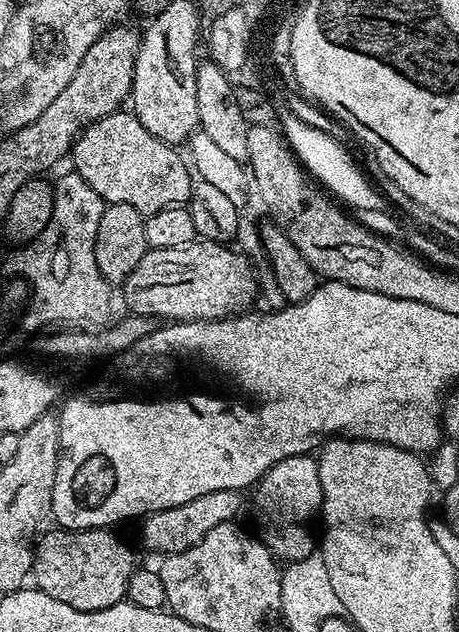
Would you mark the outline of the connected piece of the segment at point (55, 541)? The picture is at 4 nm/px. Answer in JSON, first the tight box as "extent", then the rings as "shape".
{"extent":[32,527,136,613],"shape":[[[54,527],[51,533],[43,532],[37,538],[32,566],[32,581],[52,599],[60,599],[60,603],[68,603],[68,607],[76,607],[76,611],[95,613],[104,607],[112,607],[126,596],[128,579],[134,574],[136,562],[134,553],[117,537],[117,532],[104,529],[64,529]]]}

